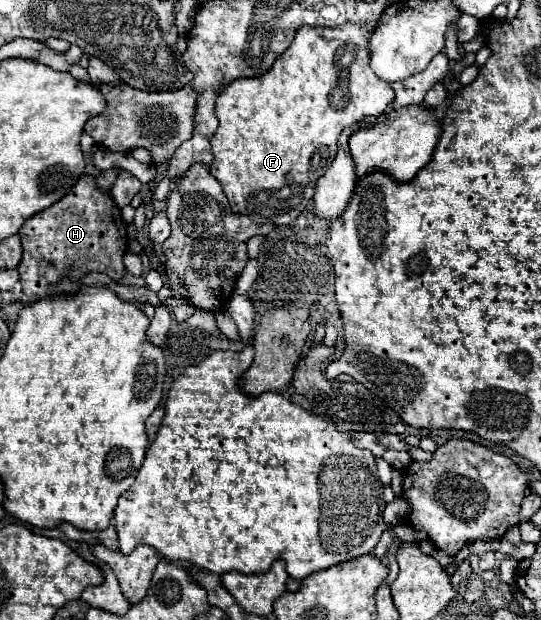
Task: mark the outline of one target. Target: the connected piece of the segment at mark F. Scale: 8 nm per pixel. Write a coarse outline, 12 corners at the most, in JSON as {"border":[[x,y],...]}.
{"border":[[374,26],[298,30],[220,92],[210,174],[290,226],[338,134],[394,100]]}

